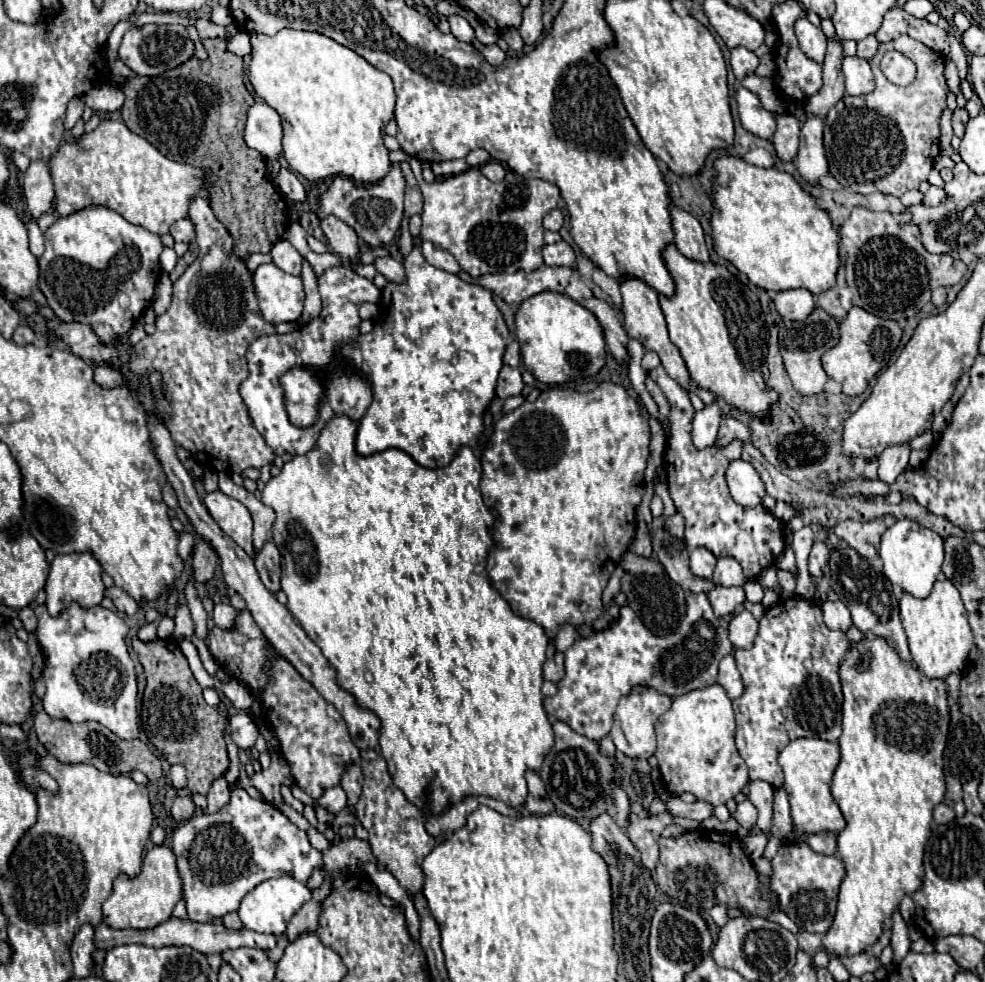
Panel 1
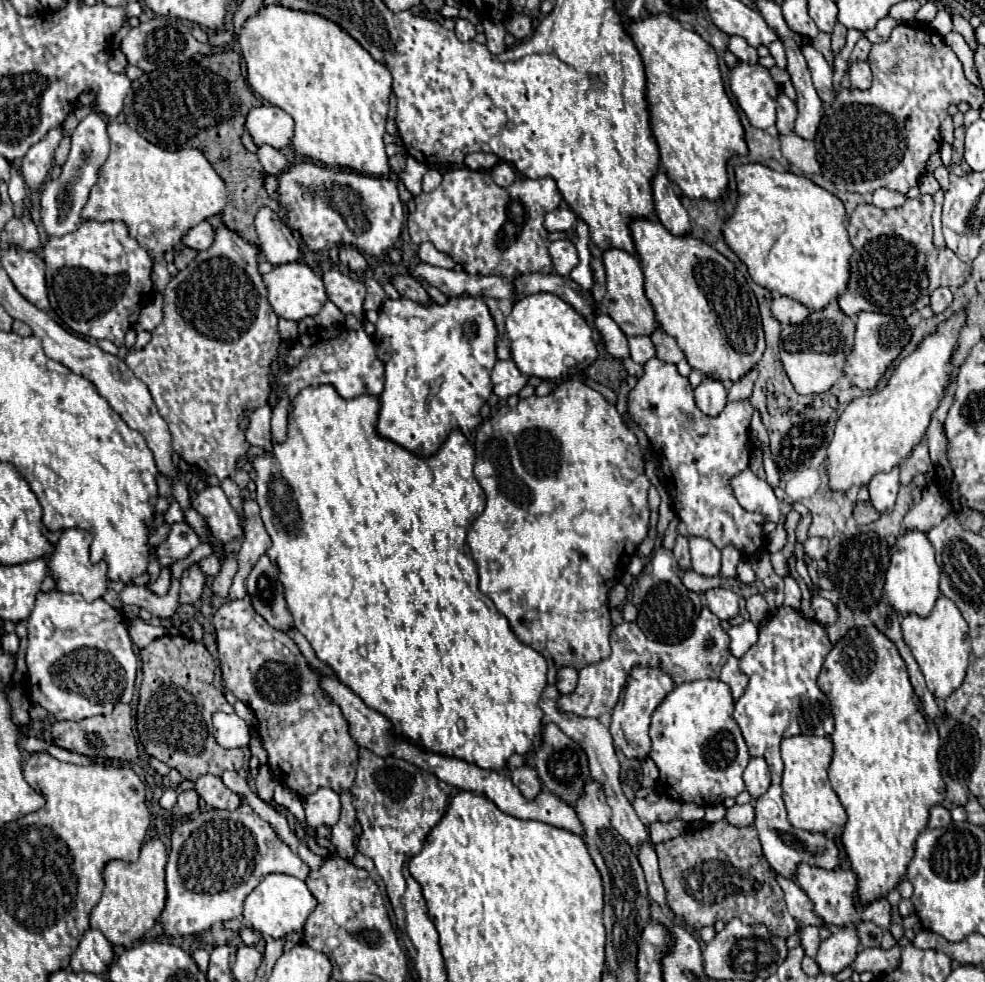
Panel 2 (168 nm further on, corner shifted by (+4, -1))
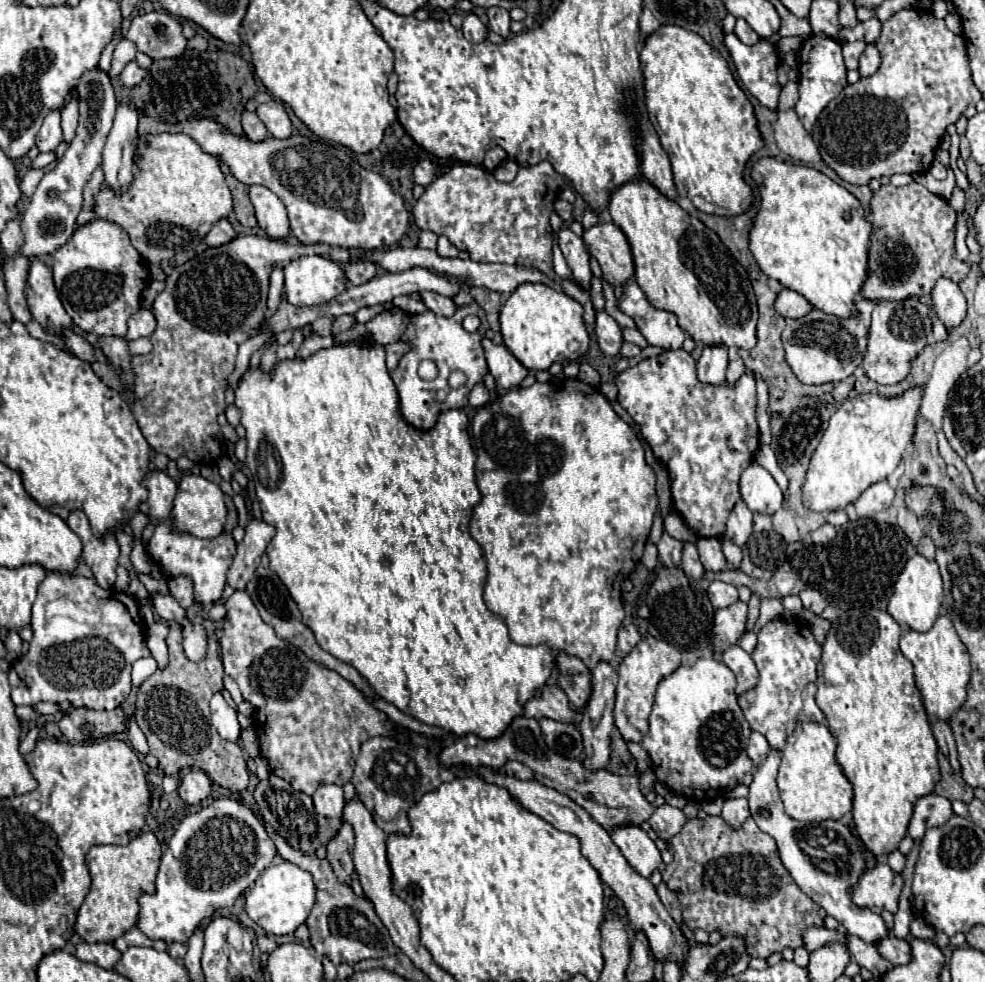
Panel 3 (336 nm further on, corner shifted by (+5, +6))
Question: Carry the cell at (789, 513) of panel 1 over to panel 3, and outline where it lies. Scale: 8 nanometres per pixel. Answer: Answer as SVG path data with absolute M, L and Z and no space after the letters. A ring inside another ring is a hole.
M754 513L752 523L754 532L768 531L772 528L772 518L769 515Z

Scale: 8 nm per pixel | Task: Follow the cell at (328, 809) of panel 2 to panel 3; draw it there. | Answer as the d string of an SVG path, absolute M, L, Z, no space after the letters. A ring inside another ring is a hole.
M323 784L319 786L319 790L315 790L313 794L313 804L315 804L315 812L319 816L325 818L341 818L343 816L343 788L335 786L335 784Z

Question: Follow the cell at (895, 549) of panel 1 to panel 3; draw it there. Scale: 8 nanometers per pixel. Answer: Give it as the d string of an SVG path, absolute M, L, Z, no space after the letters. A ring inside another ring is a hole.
M915 554L911 556L901 574L897 576L895 588L893 588L893 596L887 604L887 612L901 624L901 626L909 626L913 630L925 632L933 626L935 618L939 616L941 610L941 602L943 602L943 582L941 582L941 574L937 568L935 560L927 560L923 554Z

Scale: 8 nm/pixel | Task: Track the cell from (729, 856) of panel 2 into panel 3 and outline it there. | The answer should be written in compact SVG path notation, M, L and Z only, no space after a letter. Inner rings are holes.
M707 816L705 820L687 820L683 830L671 840L667 840L667 850L671 852L673 860L663 870L663 882L671 890L679 892L683 922L691 930L703 928L707 932L719 930L723 936L749 936L751 956L769 958L773 952L779 952L783 948L803 946L801 934L805 928L813 924L823 926L819 906L815 906L813 910L811 898L799 890L799 886L793 882L787 870L783 880L783 864L779 860L775 840L769 834L763 834L753 818L747 818L739 830L727 826L721 816Z

